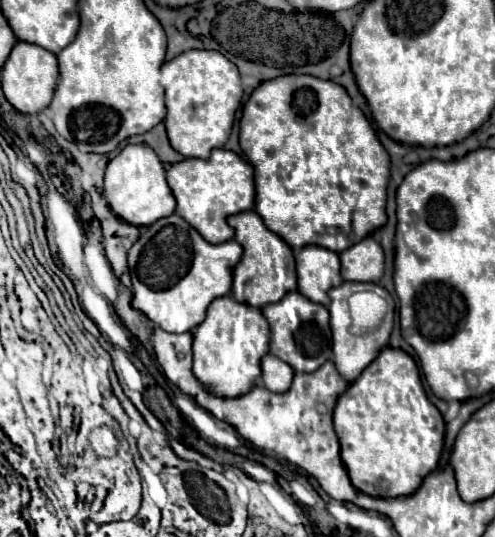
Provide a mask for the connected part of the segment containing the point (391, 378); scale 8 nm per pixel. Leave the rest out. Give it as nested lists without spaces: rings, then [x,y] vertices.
[[[385,347],[377,359],[361,373],[361,377],[349,385],[349,389],[339,397],[335,405],[333,425],[341,443],[341,459],[347,467],[349,479],[353,487],[365,495],[381,499],[413,495],[423,479],[439,465],[445,421],[437,407],[427,399],[415,361],[401,349]]]

